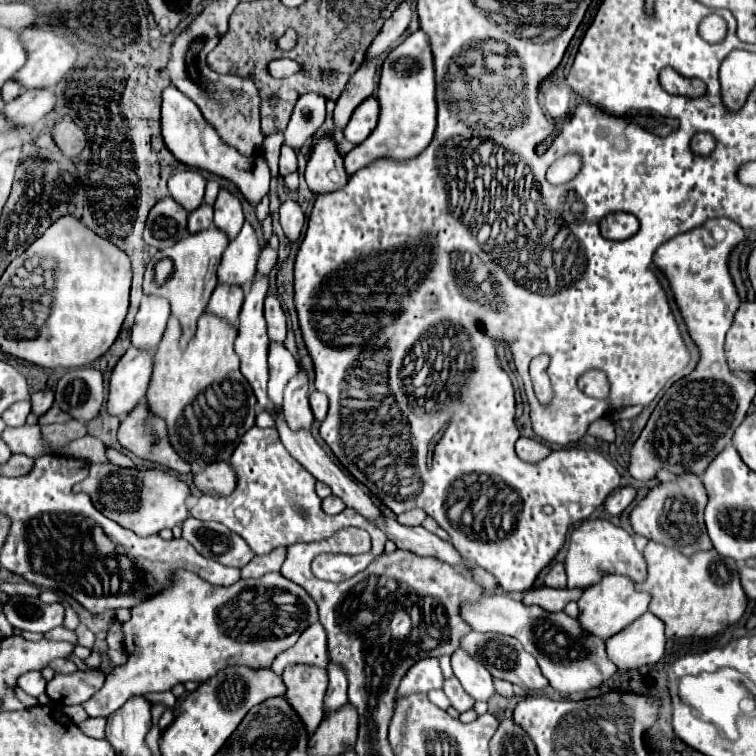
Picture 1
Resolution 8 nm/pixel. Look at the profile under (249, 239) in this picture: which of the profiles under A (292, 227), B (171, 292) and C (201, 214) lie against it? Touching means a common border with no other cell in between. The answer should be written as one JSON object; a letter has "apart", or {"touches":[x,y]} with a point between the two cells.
{"A":"apart","B":{"touches":[220,262]},"C":"apart"}

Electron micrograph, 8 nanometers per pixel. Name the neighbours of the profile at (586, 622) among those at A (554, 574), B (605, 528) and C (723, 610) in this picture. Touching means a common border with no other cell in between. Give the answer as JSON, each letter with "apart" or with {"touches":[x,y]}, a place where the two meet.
{"A":"apart","B":{"touches":[611,573]},"C":{"touches":[646,593]}}

